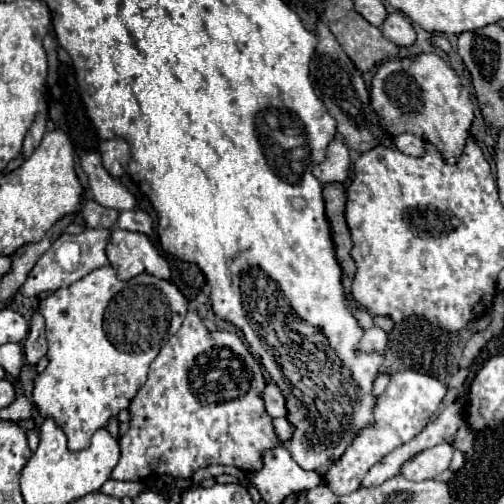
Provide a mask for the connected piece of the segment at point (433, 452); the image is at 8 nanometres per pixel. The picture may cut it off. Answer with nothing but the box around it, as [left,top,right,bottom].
[400,443,454,481]

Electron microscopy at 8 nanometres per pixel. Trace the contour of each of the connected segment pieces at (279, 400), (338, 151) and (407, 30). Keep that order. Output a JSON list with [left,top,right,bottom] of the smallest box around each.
[[264,381,288,417],[312,139,350,183],[382,13,416,47]]

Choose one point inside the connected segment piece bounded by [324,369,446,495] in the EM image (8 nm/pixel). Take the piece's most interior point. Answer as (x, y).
(403, 410)

